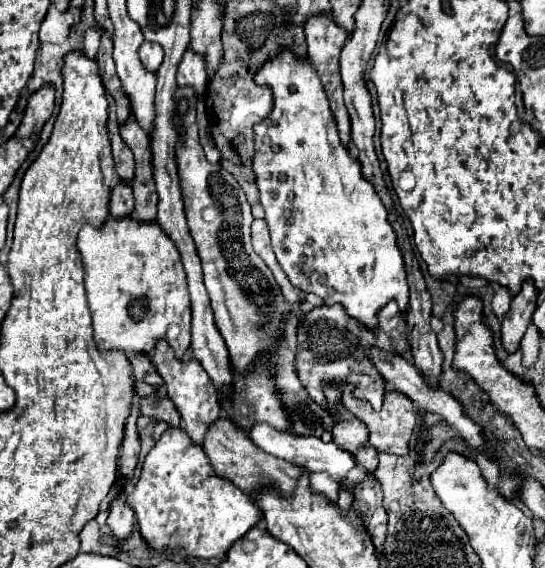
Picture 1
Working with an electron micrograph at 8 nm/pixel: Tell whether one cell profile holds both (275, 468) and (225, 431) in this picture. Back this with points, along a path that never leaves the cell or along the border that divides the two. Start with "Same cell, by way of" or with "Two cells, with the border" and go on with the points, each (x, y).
Same cell, by way of (250, 452)

